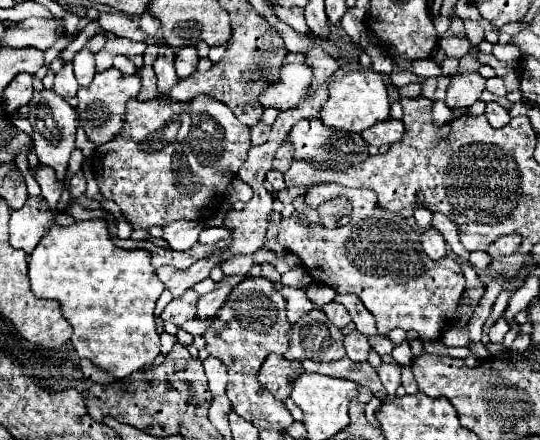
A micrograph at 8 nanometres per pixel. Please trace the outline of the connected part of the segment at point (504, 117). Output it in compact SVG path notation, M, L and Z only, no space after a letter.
M487 102L485 118L493 128L503 128L509 124L509 112L505 108L501 108L497 102Z

